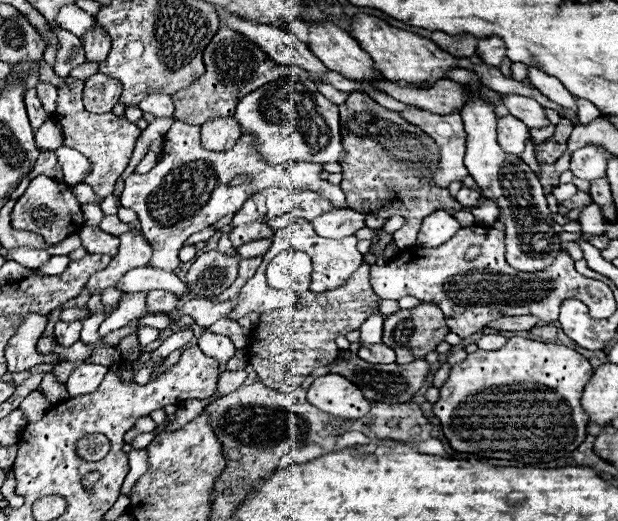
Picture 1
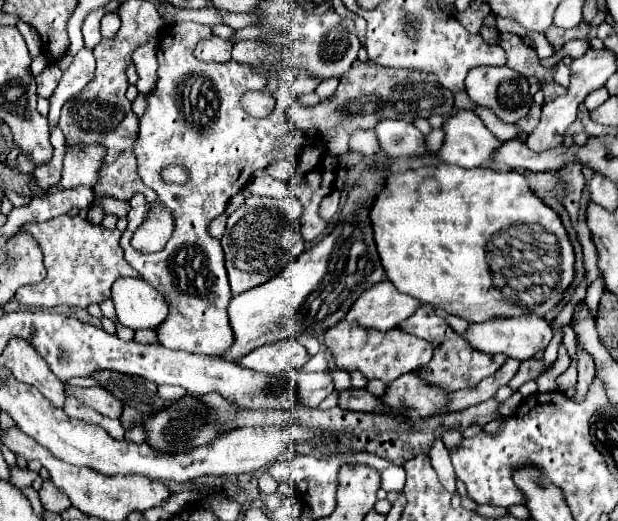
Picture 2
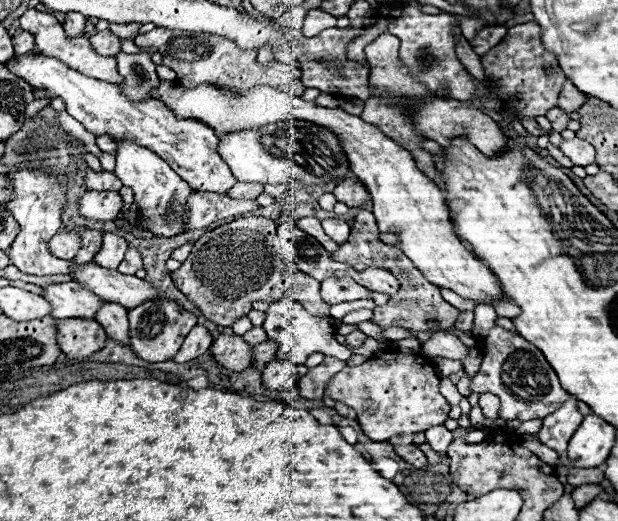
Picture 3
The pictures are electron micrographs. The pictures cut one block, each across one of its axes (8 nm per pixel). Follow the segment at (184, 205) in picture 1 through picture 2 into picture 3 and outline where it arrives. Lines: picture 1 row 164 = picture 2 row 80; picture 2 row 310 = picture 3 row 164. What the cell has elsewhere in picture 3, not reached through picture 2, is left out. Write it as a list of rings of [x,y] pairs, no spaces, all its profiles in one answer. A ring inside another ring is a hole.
[[[40,52],[14,56],[6,62],[8,70],[24,78],[30,86],[48,90],[52,96],[58,96],[66,102],[66,112],[74,116],[82,126],[94,136],[110,136],[114,140],[132,140],[166,160],[172,170],[186,180],[196,192],[216,192],[228,194],[232,184],[238,180],[232,176],[226,162],[216,152],[218,136],[214,130],[198,120],[178,120],[164,104],[158,100],[128,100],[116,84],[102,82],[90,76],[84,76],[56,58],[48,58]]]

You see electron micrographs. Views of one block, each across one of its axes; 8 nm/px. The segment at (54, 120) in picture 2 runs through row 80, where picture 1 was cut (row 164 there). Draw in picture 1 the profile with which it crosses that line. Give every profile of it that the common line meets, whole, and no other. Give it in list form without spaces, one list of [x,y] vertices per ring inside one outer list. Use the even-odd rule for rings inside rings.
[[[60,146],[58,150],[54,150],[54,154],[64,170],[64,184],[68,184],[68,186],[80,184],[90,168],[88,158],[84,158],[78,150],[66,148],[66,146]]]

